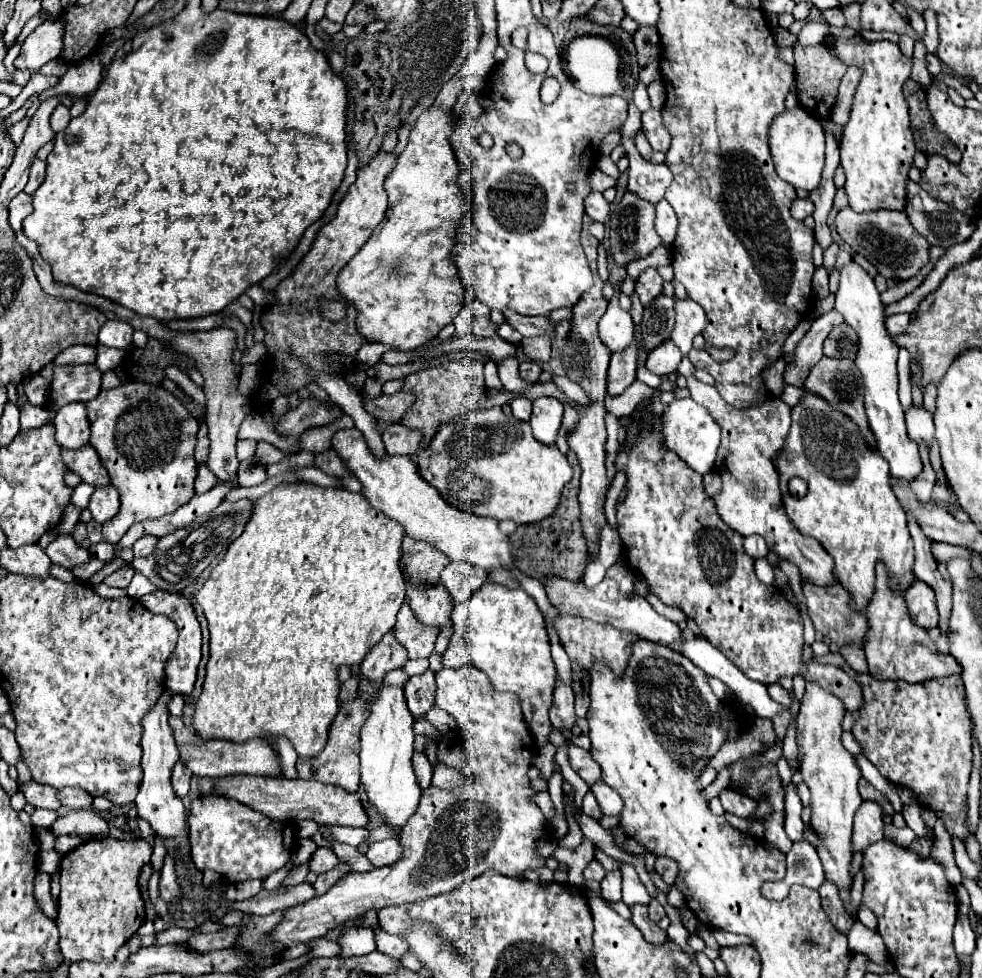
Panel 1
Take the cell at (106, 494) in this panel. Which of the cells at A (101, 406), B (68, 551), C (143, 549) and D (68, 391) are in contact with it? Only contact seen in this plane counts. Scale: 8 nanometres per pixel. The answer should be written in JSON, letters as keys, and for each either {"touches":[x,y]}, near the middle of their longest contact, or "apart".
{"A":{"touches":[119,503]},"B":"apart","C":"apart","D":"apart"}

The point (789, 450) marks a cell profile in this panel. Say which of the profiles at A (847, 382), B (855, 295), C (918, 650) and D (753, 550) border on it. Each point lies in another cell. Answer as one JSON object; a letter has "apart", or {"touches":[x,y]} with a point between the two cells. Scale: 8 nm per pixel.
{"A":{"touches":[844,413]},"B":{"touches":[884,459]},"C":{"touches":[889,580]},"D":"apart"}

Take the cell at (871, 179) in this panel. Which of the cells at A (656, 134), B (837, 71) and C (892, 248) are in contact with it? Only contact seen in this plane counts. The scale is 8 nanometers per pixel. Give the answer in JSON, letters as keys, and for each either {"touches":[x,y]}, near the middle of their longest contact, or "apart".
{"A":"apart","B":{"touches":[834,55]},"C":{"touches":[873,209]}}

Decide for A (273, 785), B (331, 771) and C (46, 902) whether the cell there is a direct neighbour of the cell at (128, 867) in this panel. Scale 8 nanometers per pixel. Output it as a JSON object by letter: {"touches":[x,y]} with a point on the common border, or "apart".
{"A":"apart","B":"apart","C":{"touches":[57,910]}}

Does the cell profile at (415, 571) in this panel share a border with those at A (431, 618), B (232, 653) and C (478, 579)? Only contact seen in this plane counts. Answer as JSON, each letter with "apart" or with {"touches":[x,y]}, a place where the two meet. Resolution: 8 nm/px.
{"A":{"touches":[425,586]},"B":{"touches":[400,565]},"C":{"touches":[442,572]}}

